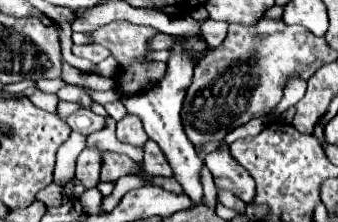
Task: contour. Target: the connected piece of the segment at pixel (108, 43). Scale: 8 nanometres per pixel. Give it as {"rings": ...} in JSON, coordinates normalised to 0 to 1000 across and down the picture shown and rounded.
{"rings":[[[328,95],[317,113],[299,113],[287,131],[269,140],[269,176],[305,212],[317,212],[334,257],[346,266],[352,284],[352,329],[346,329],[346,392],[352,392],[352,419],[364,437],[382,437],[382,428],[411,428],[435,401],[447,401],[447,383],[464,383],[488,320],[494,320],[494,293],[476,284],[476,275],[423,275],[447,221],[441,221],[441,185],[464,158],[470,140],[464,131],[447,131],[447,122],[423,122],[423,113],[393,113],[382,95]]]}

